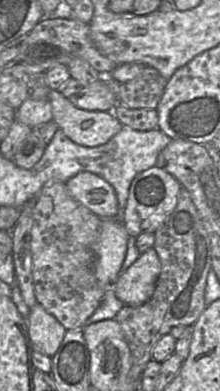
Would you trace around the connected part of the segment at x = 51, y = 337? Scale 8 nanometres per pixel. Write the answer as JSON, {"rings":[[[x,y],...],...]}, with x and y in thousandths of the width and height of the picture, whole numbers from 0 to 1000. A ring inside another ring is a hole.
{"rings":[[[173,775],[141,788],[123,824],[150,895],[241,913],[295,862],[295,836]]]}

